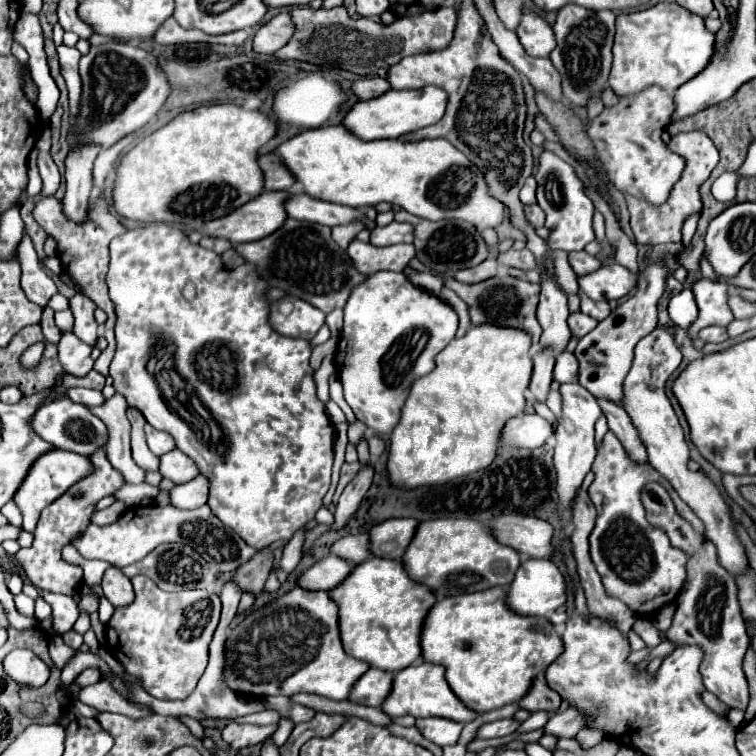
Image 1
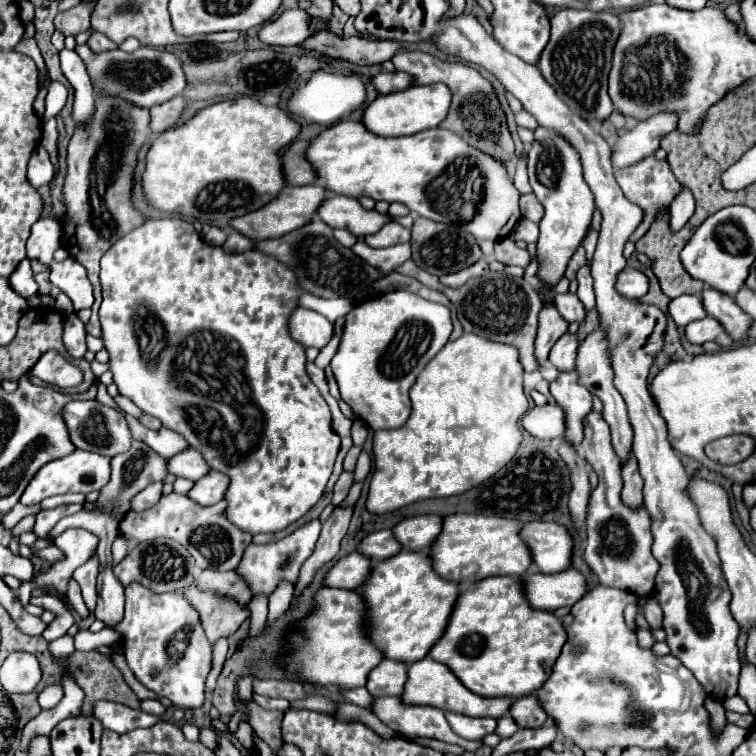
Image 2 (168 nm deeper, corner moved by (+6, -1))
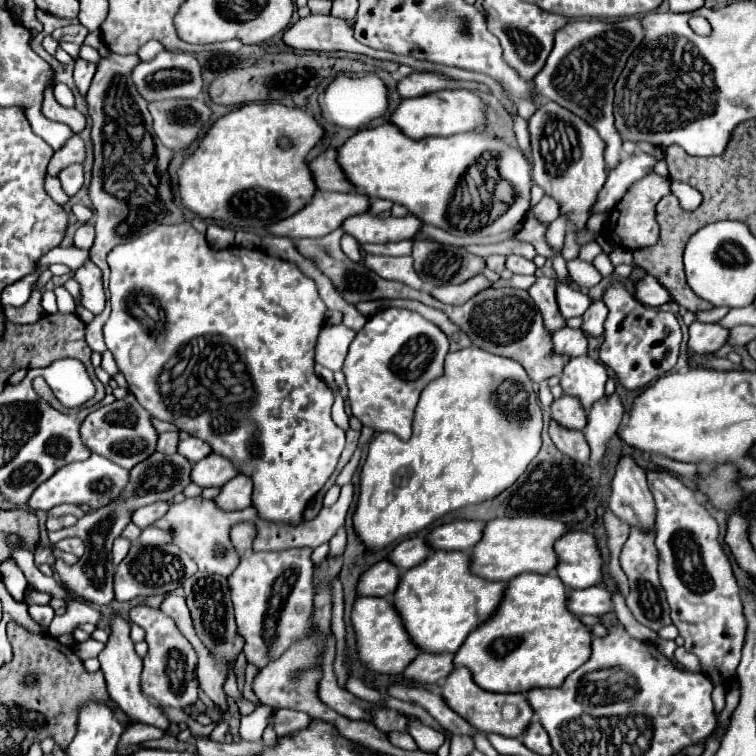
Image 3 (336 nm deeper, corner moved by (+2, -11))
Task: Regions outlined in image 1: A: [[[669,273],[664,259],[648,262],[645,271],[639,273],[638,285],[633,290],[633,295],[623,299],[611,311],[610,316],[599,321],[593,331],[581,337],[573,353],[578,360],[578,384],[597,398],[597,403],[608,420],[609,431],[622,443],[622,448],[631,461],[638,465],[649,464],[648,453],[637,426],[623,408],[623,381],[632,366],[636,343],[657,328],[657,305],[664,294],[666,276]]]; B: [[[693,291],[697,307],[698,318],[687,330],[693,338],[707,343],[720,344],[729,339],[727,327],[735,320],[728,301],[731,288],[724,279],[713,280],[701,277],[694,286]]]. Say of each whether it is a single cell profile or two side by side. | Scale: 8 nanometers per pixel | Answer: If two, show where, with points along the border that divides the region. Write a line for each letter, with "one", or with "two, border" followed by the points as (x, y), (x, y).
A: two, border (597, 398), (605, 397), (622, 406)
B: two, border (726, 328), (717, 325), (706, 326), (696, 334), (697, 337)

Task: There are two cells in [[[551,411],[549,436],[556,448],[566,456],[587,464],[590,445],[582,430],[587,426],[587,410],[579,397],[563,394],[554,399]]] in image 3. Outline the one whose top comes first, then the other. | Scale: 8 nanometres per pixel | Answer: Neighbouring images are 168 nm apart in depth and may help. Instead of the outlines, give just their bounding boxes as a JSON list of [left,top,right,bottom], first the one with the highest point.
[[549,394,588,431],[549,419,590,464]]

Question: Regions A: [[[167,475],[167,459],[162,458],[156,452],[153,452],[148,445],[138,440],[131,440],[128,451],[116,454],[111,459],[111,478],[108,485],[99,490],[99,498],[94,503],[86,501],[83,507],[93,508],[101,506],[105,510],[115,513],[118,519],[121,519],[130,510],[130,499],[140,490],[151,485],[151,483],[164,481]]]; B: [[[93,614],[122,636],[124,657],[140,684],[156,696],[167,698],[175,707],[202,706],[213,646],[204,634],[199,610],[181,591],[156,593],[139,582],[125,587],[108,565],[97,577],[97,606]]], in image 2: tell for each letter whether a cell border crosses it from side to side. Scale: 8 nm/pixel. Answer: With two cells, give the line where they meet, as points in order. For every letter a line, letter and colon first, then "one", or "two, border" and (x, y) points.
A: one
B: two, border (125, 587), (123, 615), (111, 627)

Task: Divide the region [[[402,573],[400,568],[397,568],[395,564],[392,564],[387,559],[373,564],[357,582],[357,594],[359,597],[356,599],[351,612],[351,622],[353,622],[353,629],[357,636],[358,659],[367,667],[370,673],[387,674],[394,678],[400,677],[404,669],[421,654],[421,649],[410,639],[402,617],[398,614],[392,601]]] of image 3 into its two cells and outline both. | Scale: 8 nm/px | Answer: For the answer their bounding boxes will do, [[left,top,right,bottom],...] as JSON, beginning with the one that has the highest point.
[[357,559,402,599],[351,596,421,678]]

